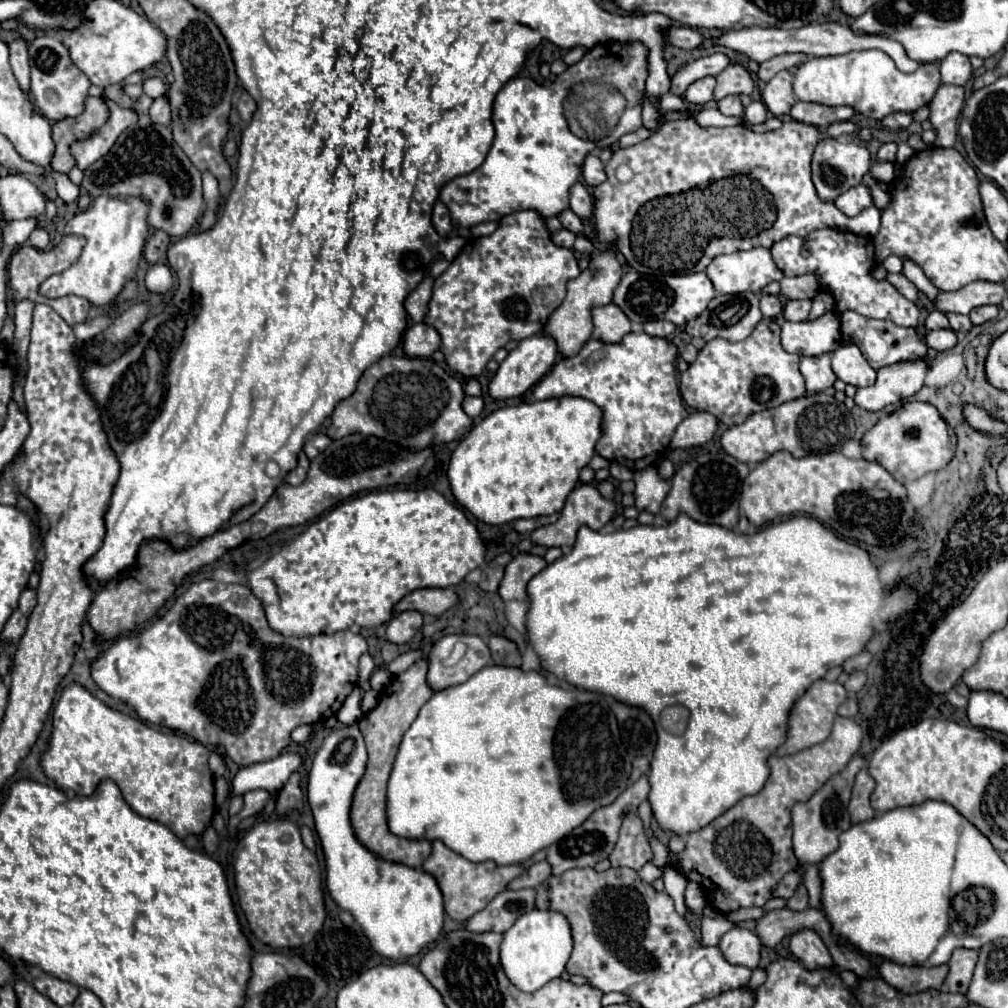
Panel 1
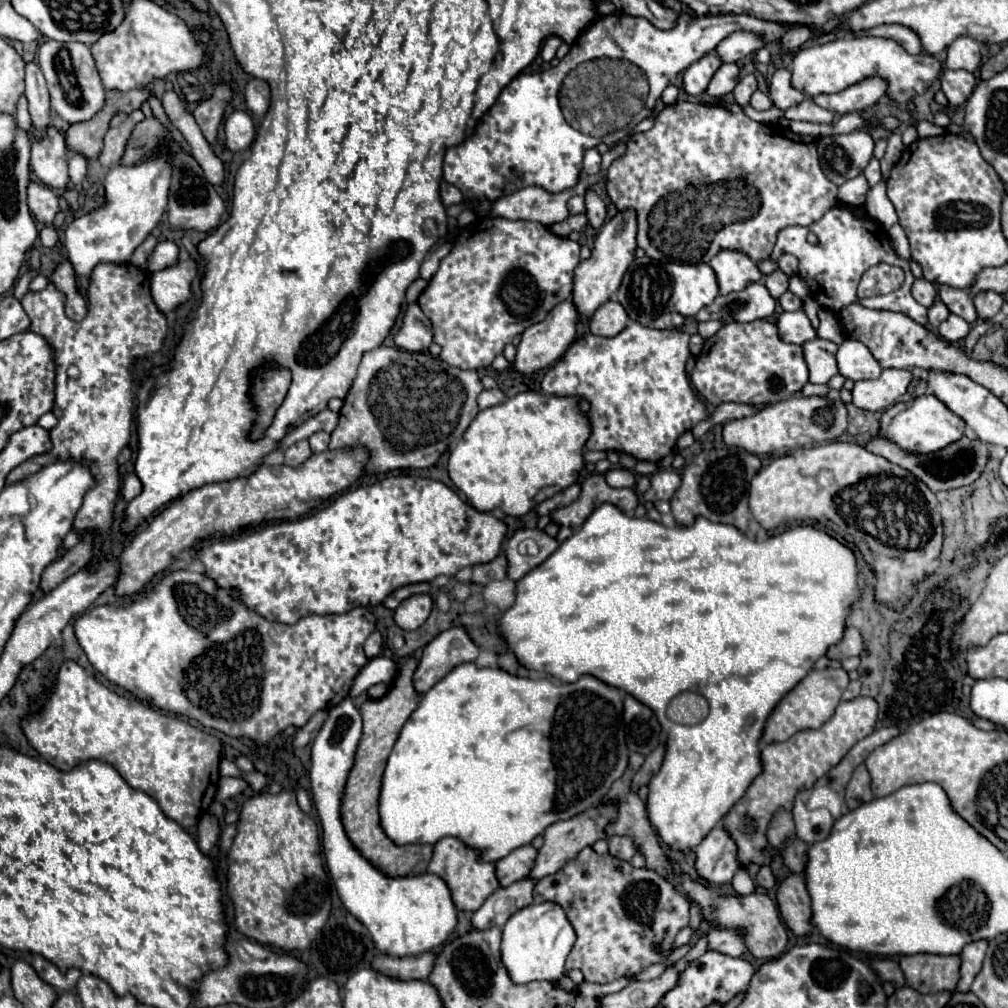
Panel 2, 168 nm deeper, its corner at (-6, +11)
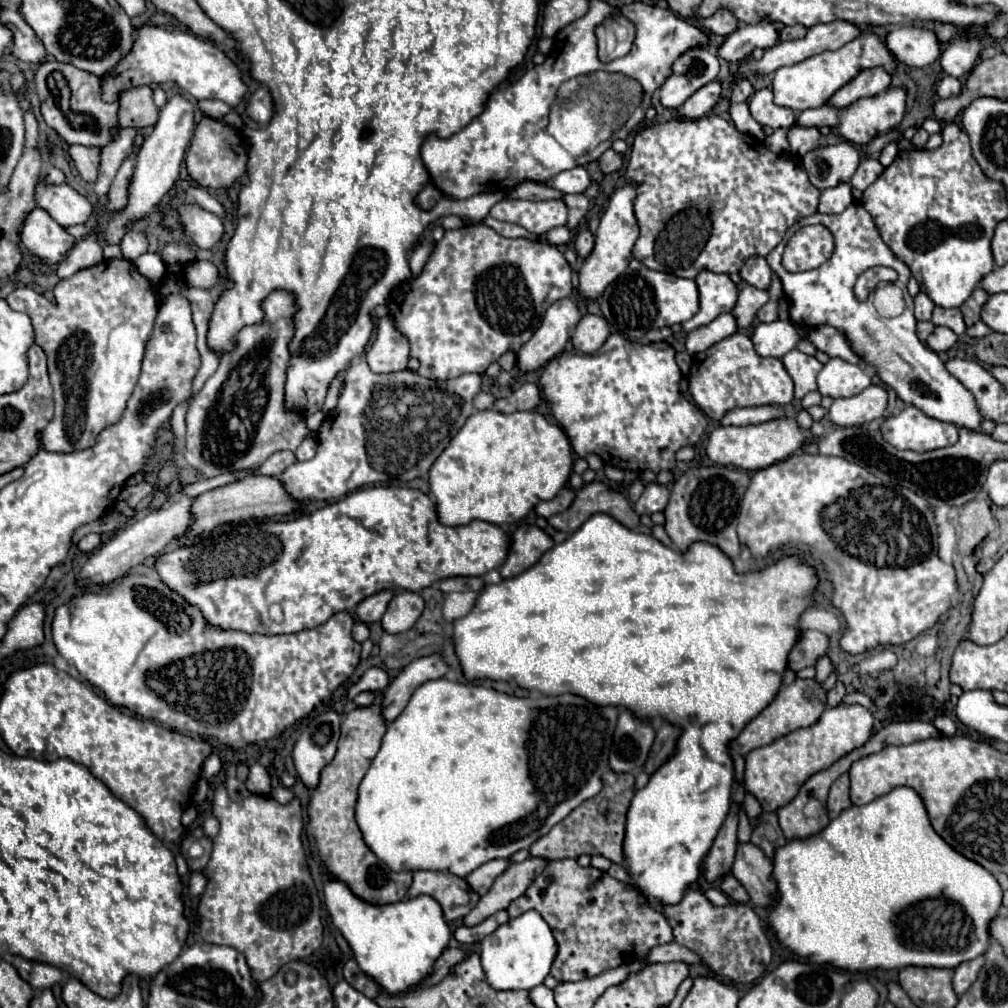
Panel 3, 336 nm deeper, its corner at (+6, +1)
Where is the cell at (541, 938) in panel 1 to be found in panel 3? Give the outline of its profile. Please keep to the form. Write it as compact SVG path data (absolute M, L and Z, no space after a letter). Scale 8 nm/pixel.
M530 910L518 918L510 918L506 924L496 928L490 936L480 942L482 968L486 980L496 990L530 990L544 982L550 974L550 966L556 958L556 940L544 918Z

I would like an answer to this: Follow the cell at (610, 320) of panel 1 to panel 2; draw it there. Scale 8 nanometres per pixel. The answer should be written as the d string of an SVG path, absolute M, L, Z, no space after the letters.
M604 302L592 316L590 320L590 332L598 334L598 336L616 336L618 332L622 332L628 324L628 314L626 310L620 306L620 302Z

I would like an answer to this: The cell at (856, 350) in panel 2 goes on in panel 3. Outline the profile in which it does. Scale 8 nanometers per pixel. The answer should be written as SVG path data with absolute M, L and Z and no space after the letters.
M840 358L828 360L828 364L818 374L818 392L830 398L856 396L870 384L870 374L862 366L844 362Z

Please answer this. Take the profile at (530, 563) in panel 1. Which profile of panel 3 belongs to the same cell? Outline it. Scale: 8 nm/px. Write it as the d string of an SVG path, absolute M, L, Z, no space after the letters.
M522 524L514 536L508 558L500 568L502 578L512 578L540 560L540 556L554 546L552 538L534 524Z

